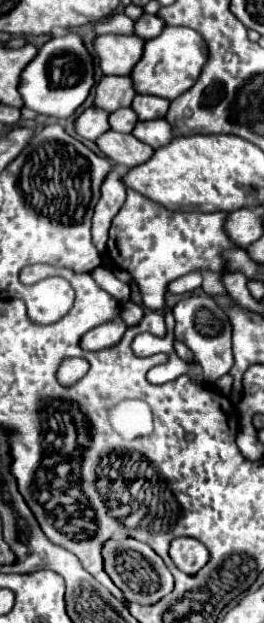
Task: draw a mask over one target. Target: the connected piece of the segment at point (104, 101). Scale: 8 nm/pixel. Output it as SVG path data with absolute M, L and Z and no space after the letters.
M105 75L101 83L97 85L95 105L99 109L105 109L107 113L113 113L119 107L129 107L135 97L135 89L129 77L115 77Z

